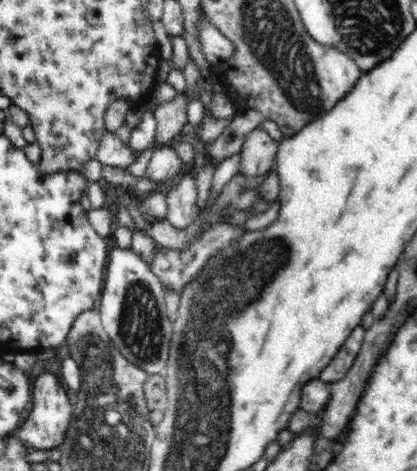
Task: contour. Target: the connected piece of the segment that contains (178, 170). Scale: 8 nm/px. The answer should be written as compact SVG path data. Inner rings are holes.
M170 146L158 147L154 150L148 167L146 168L146 178L159 184L160 182L166 182L166 186L169 186L167 182L176 183L176 180L185 173L183 163L177 152Z

